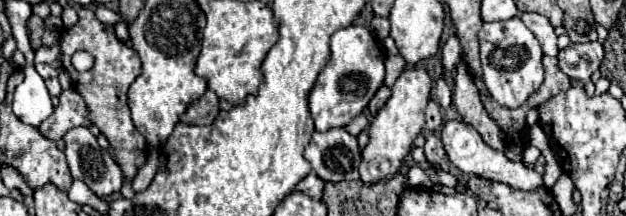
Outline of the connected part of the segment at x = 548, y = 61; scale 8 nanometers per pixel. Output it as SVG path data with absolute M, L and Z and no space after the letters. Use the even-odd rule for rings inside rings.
M542 57L542 65L544 65L544 85L540 89L540 93L562 93L566 89L570 89L570 79L564 73L558 73L556 67L556 57Z

